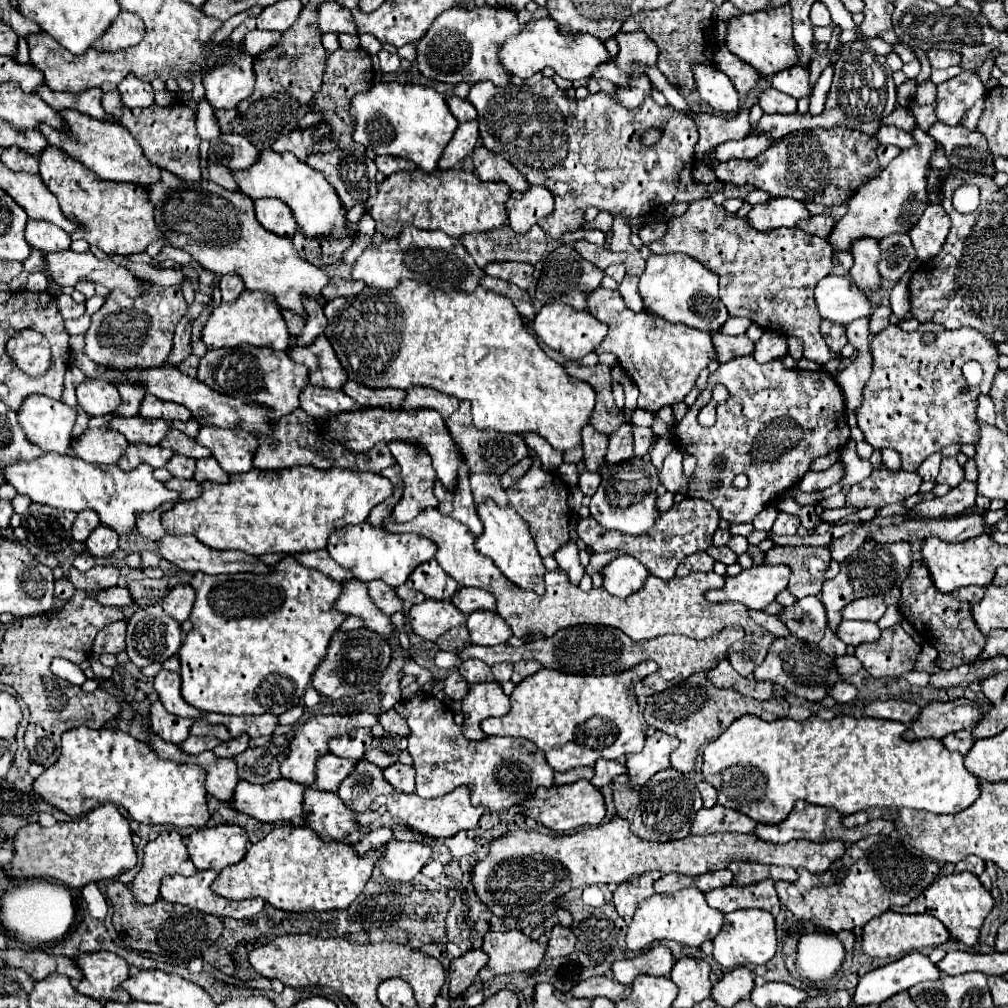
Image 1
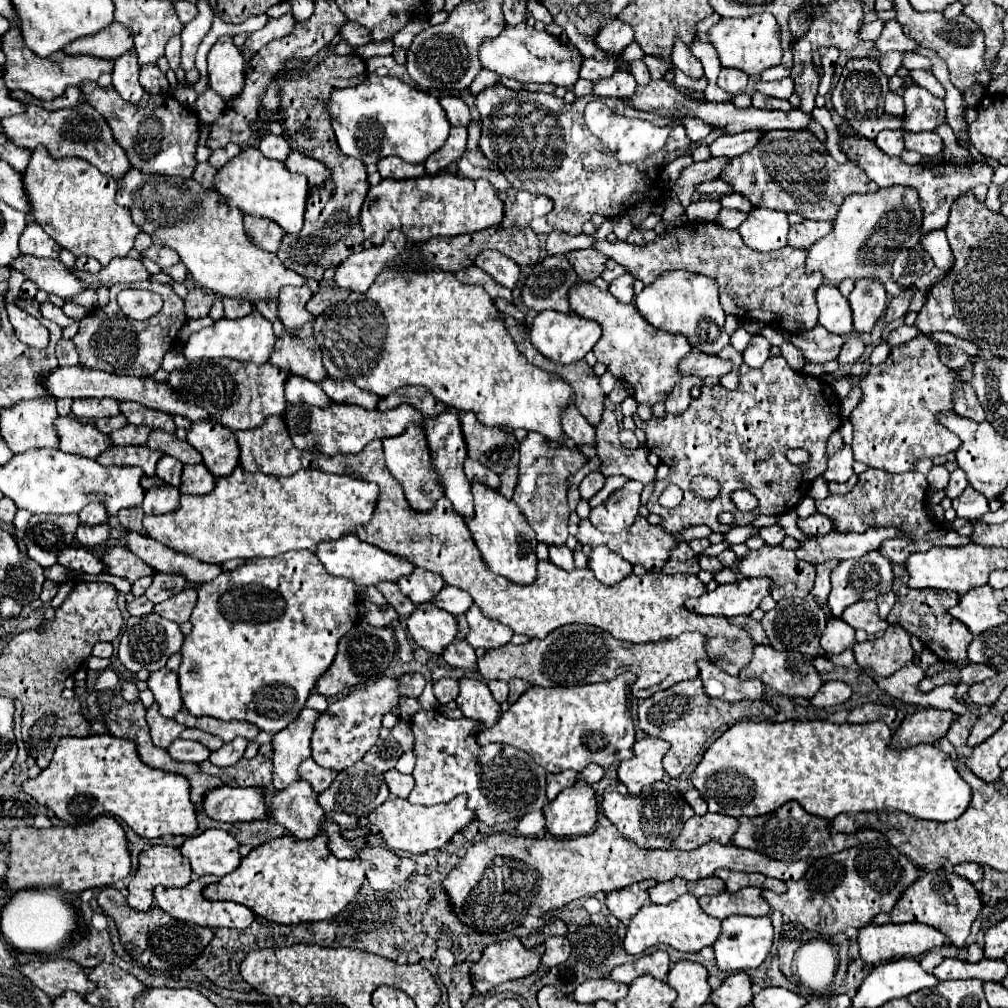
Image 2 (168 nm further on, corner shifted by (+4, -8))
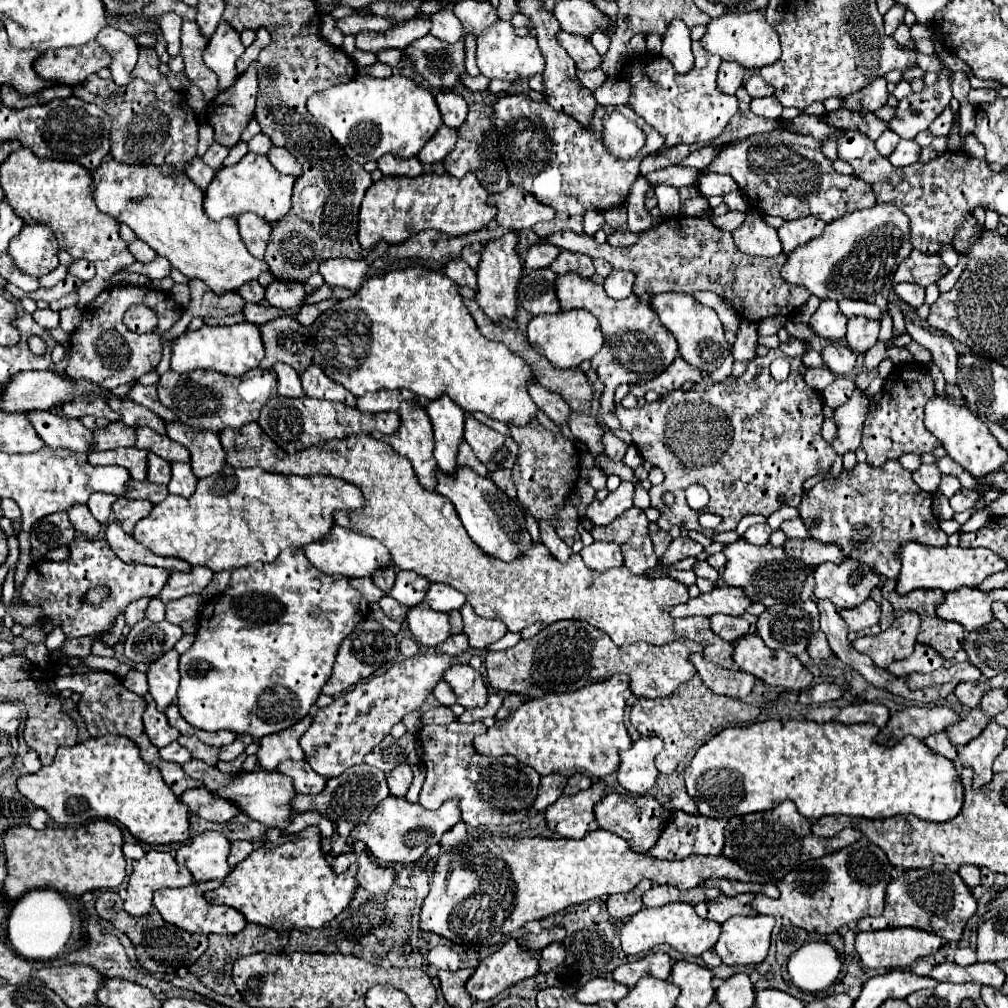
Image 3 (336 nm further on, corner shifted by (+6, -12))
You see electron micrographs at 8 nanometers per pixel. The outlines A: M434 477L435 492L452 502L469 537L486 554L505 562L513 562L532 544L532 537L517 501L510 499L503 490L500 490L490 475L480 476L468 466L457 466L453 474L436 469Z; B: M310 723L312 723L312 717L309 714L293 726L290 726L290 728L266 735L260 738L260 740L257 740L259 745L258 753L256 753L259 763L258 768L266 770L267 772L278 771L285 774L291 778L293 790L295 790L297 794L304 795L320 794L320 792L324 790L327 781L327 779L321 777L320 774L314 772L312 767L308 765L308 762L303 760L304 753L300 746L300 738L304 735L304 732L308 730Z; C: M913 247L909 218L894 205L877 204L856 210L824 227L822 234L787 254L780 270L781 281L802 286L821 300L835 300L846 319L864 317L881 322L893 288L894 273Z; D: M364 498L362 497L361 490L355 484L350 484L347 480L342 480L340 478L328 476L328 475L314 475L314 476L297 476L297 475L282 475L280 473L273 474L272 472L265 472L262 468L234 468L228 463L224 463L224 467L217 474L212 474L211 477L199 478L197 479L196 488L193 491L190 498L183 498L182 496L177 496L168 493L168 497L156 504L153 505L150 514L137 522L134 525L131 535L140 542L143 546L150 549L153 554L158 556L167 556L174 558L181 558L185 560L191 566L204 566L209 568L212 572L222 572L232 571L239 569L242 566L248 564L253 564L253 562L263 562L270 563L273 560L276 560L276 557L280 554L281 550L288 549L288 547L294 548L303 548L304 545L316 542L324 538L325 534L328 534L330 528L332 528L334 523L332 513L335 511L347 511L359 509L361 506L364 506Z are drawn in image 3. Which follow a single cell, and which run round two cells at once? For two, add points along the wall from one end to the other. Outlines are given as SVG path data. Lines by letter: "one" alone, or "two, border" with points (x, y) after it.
A: one
B: two, border (302, 759), (286, 757), (276, 766), (276, 770)
C: two, border (837, 301), (844, 297), (864, 299), (875, 303), (880, 308)
D: one

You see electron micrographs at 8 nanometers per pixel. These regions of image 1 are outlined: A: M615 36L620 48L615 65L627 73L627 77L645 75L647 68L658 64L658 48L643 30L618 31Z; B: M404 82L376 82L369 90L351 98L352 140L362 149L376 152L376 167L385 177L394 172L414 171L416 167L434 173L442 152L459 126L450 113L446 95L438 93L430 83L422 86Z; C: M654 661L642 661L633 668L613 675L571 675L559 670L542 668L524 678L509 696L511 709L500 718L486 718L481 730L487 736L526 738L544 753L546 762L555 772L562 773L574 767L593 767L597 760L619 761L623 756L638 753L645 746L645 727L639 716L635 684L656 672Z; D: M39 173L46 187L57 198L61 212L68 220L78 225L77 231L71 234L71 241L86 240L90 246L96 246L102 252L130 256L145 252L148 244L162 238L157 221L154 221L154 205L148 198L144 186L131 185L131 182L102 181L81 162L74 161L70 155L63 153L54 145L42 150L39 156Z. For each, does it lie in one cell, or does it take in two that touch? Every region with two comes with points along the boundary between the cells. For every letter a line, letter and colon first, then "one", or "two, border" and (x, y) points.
A: one
B: two, border (378, 155), (387, 154), (404, 157), (411, 160), (417, 166)
C: one
D: one

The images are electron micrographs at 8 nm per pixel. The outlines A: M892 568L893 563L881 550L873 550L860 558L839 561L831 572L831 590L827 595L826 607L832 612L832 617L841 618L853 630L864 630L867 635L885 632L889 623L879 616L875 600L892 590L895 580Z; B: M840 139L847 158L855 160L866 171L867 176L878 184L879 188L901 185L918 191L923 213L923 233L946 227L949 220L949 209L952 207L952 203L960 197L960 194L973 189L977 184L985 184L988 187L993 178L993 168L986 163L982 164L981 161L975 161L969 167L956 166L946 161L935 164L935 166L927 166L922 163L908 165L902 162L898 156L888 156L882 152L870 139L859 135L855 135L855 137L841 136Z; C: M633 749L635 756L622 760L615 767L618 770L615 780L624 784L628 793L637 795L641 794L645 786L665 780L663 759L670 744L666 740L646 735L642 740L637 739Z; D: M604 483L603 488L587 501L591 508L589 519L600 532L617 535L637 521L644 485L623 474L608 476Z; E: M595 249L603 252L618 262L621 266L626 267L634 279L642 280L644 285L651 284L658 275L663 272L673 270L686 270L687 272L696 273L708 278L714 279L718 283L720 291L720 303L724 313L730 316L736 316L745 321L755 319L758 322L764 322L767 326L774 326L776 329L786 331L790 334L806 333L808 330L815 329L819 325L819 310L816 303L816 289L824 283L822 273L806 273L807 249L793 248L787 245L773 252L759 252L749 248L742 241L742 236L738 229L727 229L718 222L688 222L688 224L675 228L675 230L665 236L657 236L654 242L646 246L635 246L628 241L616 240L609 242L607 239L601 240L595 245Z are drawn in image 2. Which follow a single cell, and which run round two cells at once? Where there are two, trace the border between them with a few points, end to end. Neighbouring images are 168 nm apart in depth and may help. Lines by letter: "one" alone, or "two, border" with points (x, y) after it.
A: two, border (874, 601), (865, 599), (854, 602), (841, 614), (841, 617)
B: one
C: one
D: two, border (627, 479), (618, 489), (612, 491), (598, 505), (591, 509)
E: one

